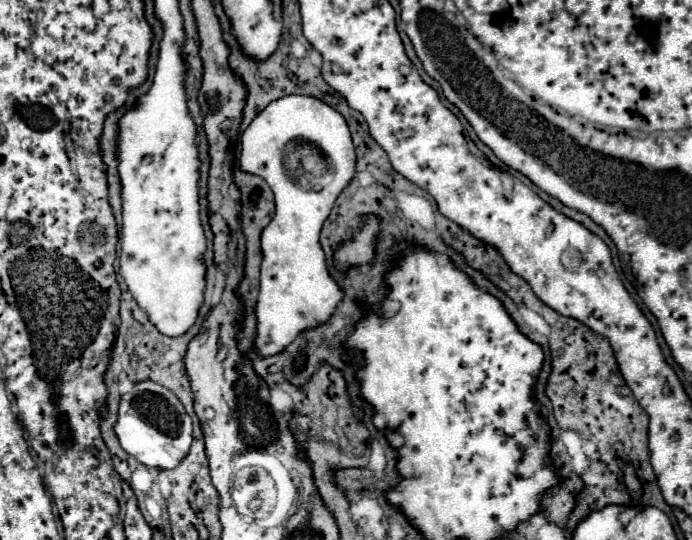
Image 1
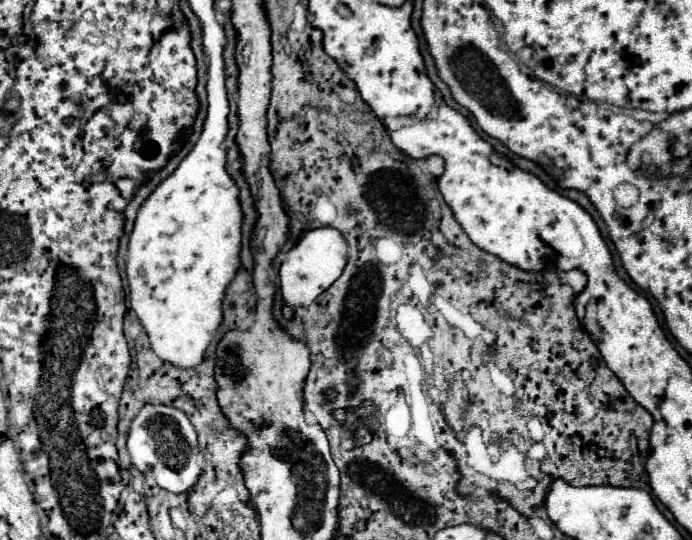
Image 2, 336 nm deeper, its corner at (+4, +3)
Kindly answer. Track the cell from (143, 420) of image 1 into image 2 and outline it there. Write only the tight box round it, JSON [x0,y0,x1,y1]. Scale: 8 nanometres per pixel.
[126,403,200,493]

